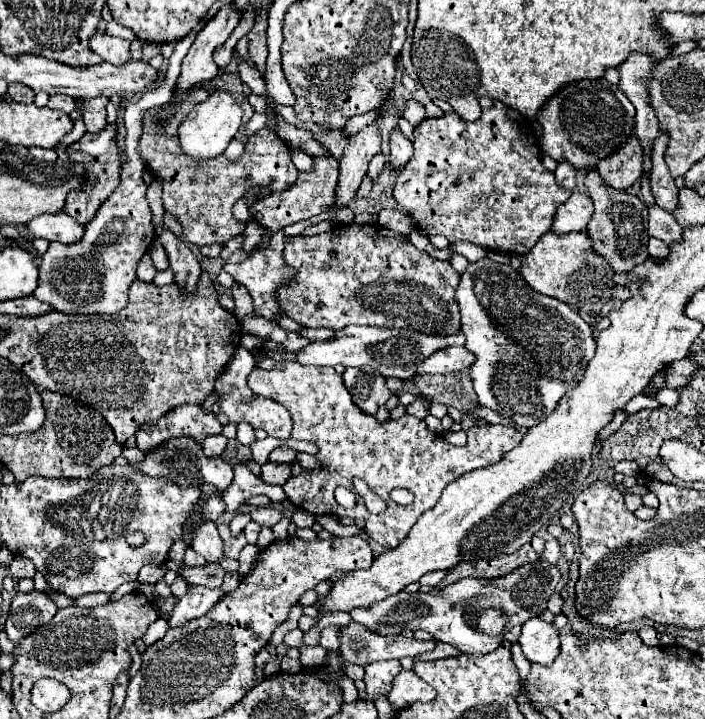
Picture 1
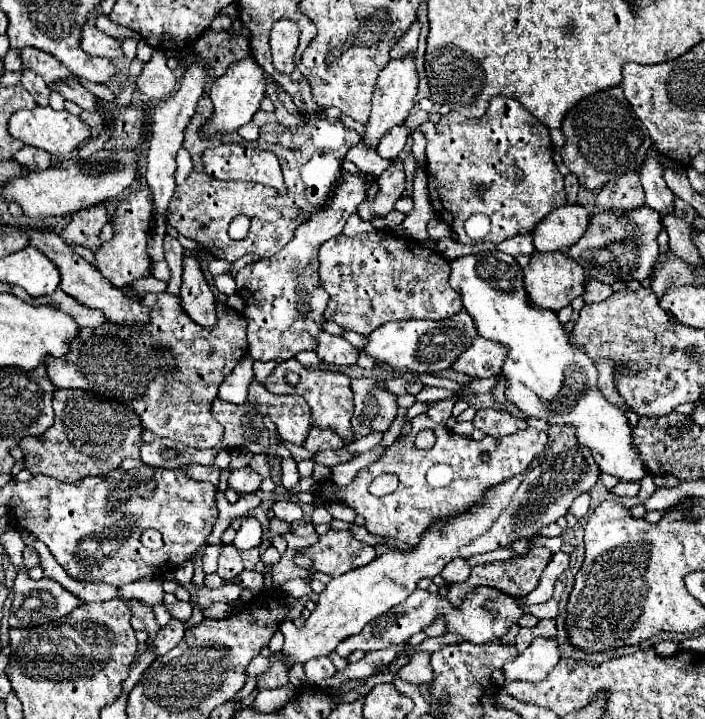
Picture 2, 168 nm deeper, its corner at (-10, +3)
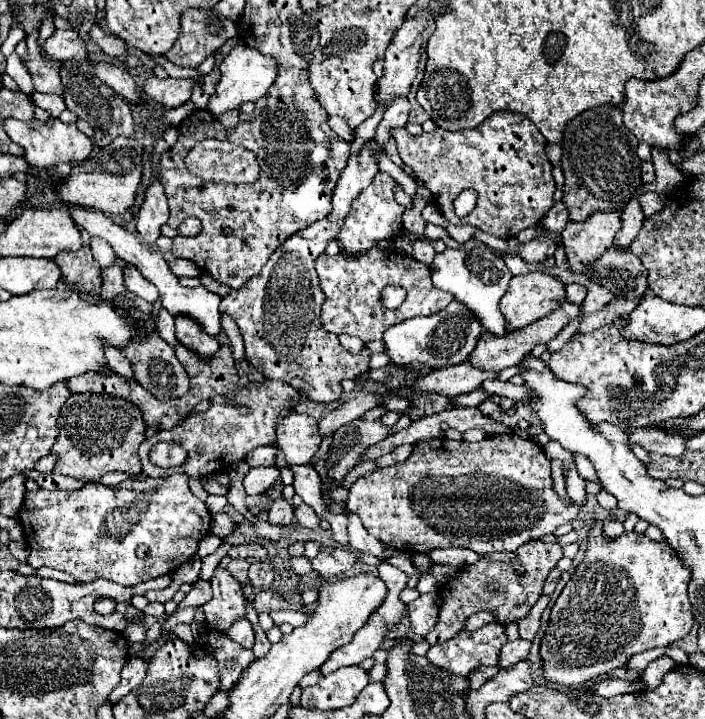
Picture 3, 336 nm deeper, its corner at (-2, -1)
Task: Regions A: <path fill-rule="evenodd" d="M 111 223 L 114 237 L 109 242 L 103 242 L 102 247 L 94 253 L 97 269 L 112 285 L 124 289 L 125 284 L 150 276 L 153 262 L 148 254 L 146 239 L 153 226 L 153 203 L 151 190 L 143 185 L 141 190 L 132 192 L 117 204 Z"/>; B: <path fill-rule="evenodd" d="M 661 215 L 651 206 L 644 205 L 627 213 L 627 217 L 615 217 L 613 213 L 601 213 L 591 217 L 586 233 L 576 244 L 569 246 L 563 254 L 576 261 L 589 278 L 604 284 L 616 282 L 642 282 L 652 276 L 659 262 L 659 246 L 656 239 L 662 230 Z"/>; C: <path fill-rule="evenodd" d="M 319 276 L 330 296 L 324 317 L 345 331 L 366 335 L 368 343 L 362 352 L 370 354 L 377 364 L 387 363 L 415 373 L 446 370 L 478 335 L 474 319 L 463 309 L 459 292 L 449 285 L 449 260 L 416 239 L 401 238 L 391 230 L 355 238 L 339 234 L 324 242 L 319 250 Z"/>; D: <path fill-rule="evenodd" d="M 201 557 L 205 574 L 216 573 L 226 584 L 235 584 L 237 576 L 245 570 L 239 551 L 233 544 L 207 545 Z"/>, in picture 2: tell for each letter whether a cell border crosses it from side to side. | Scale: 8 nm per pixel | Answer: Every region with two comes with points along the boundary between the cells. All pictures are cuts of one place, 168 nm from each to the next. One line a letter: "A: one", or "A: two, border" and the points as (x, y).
A: one
B: one
C: two, border (463, 309), (443, 319), (412, 318), (389, 321), (366, 335)
D: two, border (221, 545), (216, 562), (216, 572)

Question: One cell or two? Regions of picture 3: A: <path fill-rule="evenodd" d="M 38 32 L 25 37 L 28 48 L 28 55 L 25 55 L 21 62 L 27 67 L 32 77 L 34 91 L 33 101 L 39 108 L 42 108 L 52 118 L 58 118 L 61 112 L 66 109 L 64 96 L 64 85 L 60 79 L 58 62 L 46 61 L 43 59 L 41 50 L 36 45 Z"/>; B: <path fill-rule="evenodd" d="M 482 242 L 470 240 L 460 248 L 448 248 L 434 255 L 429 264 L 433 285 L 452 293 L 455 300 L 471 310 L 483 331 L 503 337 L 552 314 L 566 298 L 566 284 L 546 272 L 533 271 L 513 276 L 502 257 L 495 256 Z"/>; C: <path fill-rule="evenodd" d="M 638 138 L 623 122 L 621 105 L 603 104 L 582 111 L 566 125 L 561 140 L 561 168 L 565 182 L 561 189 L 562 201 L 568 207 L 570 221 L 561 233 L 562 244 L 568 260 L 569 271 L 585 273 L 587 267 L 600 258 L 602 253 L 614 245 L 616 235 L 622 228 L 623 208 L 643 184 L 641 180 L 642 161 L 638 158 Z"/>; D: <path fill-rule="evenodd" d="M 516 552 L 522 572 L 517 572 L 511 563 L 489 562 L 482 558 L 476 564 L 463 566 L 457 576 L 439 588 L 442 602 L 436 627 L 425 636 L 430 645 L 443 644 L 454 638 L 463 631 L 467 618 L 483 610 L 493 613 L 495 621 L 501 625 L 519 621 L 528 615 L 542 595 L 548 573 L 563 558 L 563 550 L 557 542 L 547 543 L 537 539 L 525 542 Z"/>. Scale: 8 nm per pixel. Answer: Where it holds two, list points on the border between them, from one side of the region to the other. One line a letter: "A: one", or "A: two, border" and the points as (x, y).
A: two, border (35, 92), (53, 93), (62, 97)
B: two, border (513, 276), (498, 302), (498, 307), (510, 331)
C: two, border (622, 210), (595, 210), (582, 220), (570, 221)
D: one

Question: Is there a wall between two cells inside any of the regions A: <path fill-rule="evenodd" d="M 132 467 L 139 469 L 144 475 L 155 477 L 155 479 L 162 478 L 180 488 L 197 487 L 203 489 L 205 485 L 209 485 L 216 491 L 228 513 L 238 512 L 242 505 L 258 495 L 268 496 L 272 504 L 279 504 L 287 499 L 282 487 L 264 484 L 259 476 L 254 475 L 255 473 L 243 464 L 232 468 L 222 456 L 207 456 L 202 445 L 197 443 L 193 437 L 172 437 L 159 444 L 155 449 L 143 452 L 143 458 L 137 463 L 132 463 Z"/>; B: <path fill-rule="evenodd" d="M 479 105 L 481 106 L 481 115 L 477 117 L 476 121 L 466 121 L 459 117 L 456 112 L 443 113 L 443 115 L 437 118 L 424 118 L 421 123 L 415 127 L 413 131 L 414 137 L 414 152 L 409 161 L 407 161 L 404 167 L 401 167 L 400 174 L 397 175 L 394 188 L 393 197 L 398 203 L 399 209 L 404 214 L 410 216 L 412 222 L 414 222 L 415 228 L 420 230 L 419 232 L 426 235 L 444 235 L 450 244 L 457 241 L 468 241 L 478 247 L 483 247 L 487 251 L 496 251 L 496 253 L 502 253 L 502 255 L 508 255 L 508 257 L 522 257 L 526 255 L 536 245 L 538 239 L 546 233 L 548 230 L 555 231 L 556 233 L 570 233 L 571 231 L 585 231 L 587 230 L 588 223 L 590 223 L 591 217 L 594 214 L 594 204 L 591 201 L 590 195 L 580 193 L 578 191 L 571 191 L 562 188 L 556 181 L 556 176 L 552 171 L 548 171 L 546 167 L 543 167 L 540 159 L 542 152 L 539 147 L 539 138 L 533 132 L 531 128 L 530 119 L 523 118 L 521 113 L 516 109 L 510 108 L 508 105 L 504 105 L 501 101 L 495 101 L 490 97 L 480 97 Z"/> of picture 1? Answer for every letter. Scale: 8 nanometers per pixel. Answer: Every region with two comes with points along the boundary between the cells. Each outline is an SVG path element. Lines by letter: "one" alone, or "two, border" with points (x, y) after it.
A: two, border (233, 468), (233, 476), (229, 484), (223, 489), (216, 491)
B: two, border (572, 191), (555, 212), (551, 229)

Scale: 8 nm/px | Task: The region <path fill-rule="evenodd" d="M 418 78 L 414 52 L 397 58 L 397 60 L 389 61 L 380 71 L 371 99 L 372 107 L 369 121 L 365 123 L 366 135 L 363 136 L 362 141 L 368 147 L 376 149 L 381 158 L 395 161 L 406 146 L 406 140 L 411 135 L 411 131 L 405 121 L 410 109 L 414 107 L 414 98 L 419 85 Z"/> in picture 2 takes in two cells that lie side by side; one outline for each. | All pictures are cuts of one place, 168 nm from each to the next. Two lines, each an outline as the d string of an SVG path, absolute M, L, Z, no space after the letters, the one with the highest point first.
M414 52L397 58L397 60L389 61L380 71L371 99L372 107L369 121L365 123L366 135L362 138L363 143L366 143L368 147L376 149L381 138L388 132L389 127L405 123L410 109L414 107L414 98L419 85L418 78Z
M401 123L399 126L389 127L388 132L381 138L376 151L381 158L392 161L397 160L397 156L406 146L406 140L411 135L407 123Z

